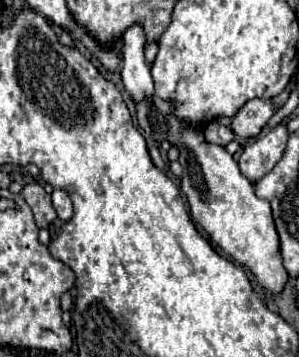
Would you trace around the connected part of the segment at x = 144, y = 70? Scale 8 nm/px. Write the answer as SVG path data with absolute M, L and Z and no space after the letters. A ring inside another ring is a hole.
M134 25L122 37L122 83L134 103L154 95L150 65L144 61L144 33Z

